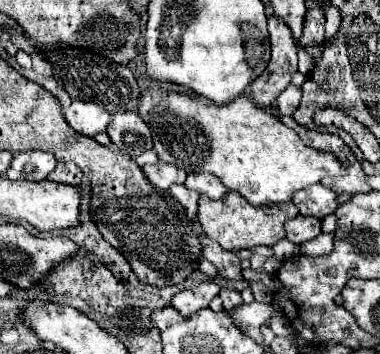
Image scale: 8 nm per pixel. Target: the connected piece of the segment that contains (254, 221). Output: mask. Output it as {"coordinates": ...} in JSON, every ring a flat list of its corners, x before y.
{"coordinates":[[227,192,221,200,211,200,201,196,199,198,199,212,197,218,207,234,209,240,215,240,223,250,237,252,243,248,255,248,255,246,275,246,279,240,285,238,283,224,299,214,297,206,293,202,281,202,273,204,269,208,255,208,241,194]]}

